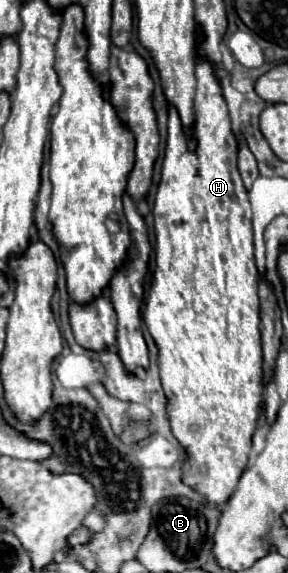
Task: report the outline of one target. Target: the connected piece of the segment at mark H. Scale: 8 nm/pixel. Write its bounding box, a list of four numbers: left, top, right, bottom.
[144,59,264,505]

